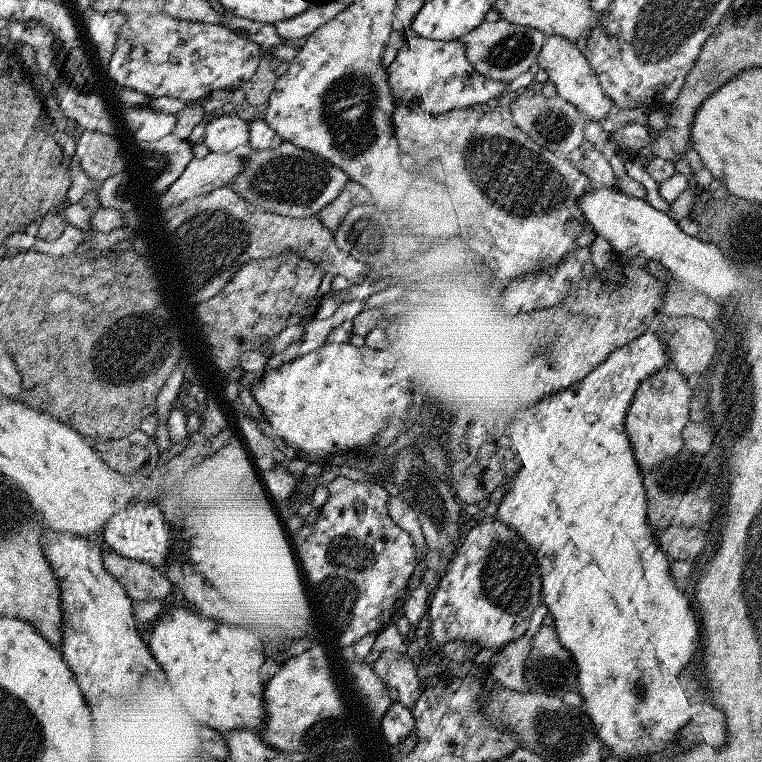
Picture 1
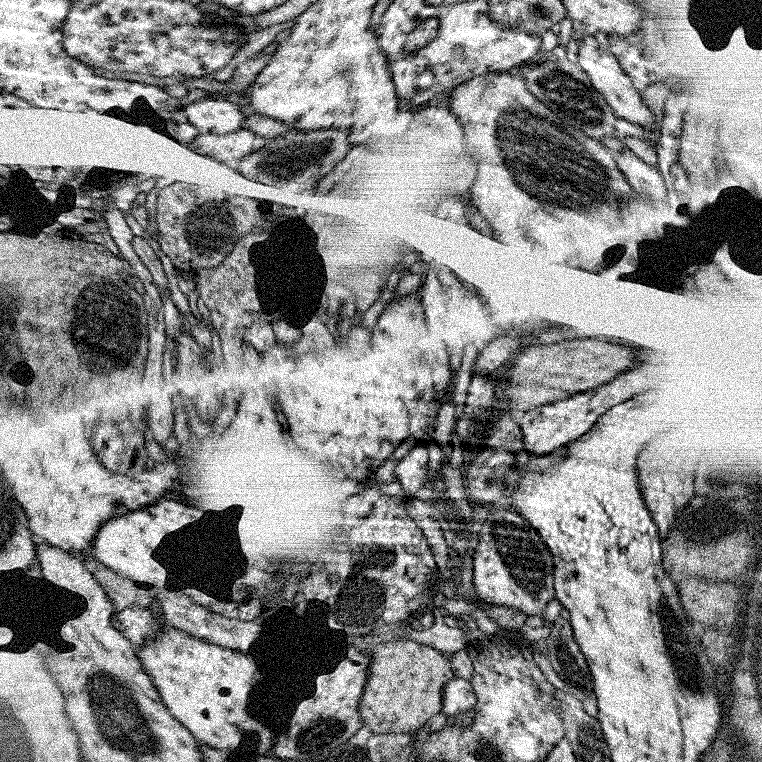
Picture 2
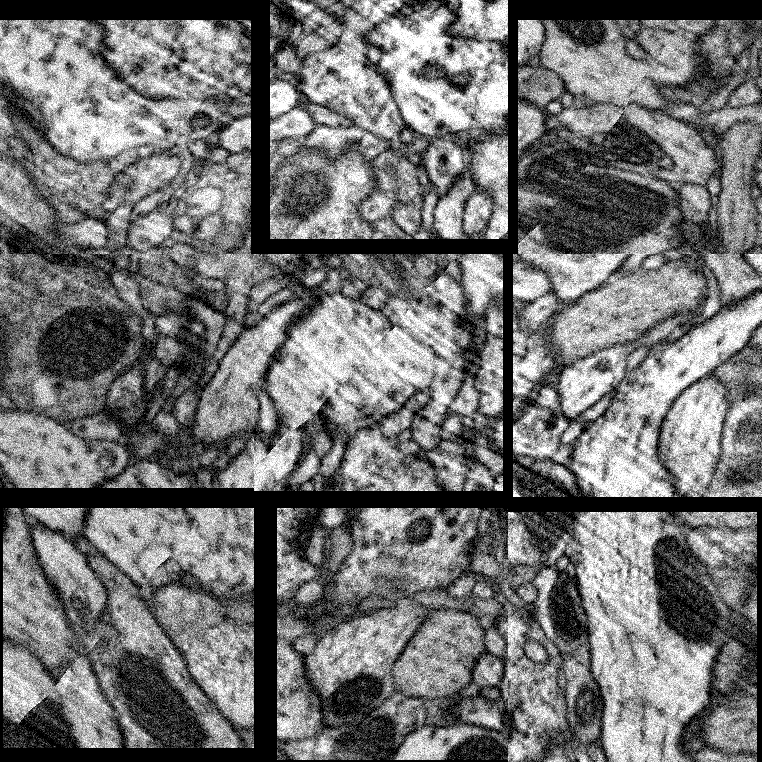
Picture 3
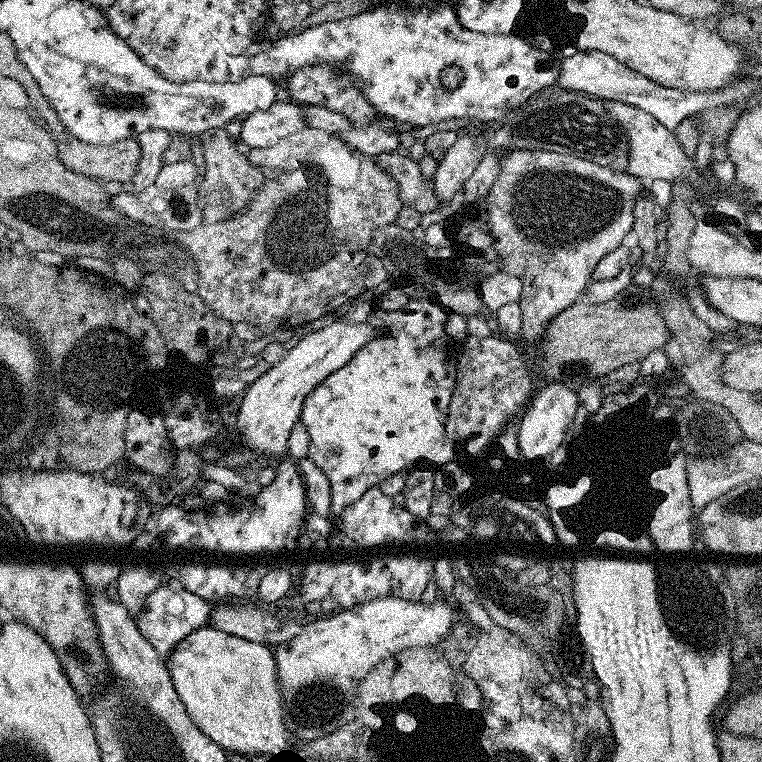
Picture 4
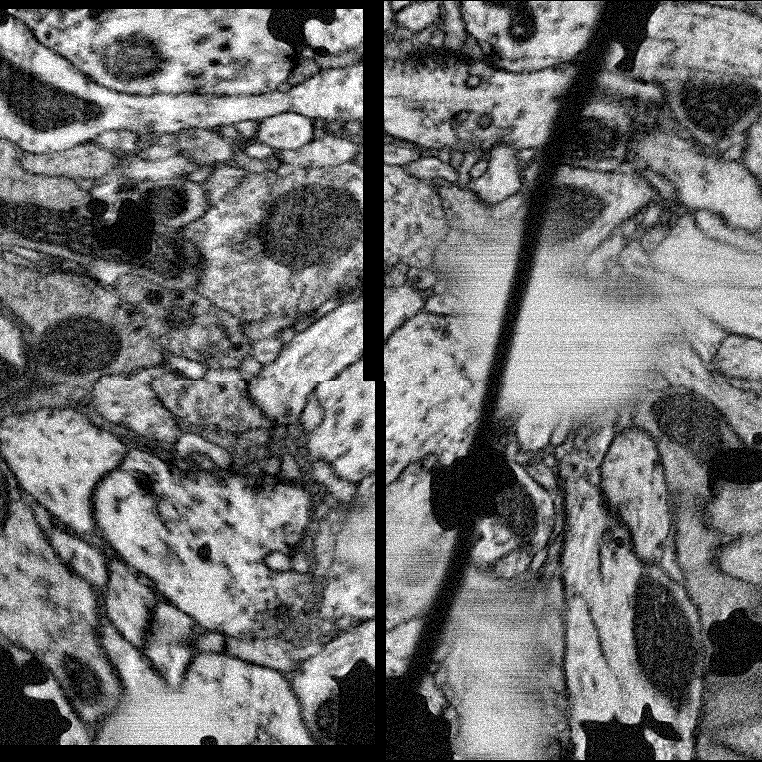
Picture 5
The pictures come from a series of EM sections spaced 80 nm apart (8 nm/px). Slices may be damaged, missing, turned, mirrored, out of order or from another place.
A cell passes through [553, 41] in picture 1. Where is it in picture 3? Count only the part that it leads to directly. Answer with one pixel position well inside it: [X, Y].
[693, 160]

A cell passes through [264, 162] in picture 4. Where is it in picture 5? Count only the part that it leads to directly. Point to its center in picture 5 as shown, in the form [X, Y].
[329, 150]

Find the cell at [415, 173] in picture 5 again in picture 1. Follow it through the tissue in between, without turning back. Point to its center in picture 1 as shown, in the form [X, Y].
[284, 180]

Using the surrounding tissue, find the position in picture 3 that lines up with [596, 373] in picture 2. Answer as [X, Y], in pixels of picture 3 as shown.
[630, 318]

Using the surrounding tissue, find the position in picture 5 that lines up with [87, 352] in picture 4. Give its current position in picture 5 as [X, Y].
[53, 331]

